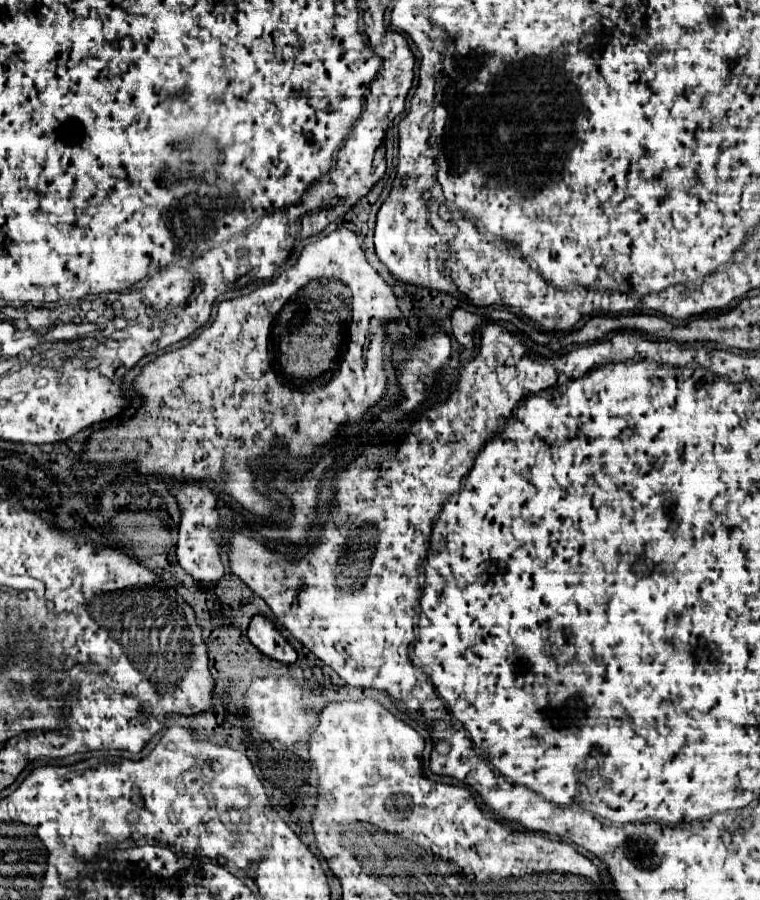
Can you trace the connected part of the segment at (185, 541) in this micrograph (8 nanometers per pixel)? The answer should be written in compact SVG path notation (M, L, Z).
M176 484L168 490L180 508L182 520L180 520L180 534L178 534L178 562L180 566L194 576L198 582L216 582L224 576L224 566L220 558L220 550L212 538L212 534L218 530L218 510L216 500L218 496L202 484Z

